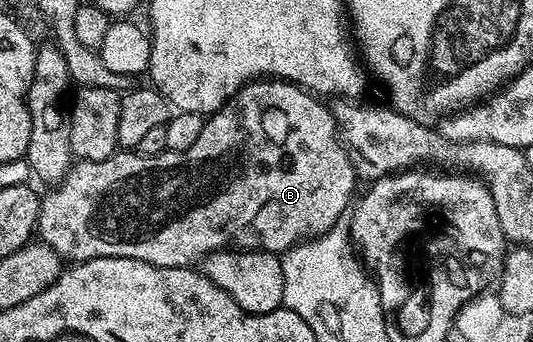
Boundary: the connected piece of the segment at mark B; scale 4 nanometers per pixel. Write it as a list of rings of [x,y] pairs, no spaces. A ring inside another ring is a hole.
[[[254,80],[238,90],[237,95],[230,98],[220,110],[205,118],[205,130],[183,152],[168,151],[159,156],[143,156],[136,152],[118,152],[107,160],[98,162],[82,162],[70,166],[67,176],[62,182],[56,183],[53,190],[41,199],[39,216],[37,217],[36,233],[40,241],[47,243],[63,260],[74,263],[89,262],[93,258],[134,258],[150,262],[156,266],[187,266],[192,267],[196,260],[204,259],[206,254],[214,250],[236,248],[239,250],[266,250],[269,254],[278,256],[290,250],[298,242],[306,241],[318,234],[323,234],[336,225],[341,213],[350,205],[349,197],[353,189],[359,185],[357,170],[349,158],[349,152],[339,137],[337,121],[333,119],[332,109],[321,104],[322,99],[306,92],[296,82],[284,80]]]

